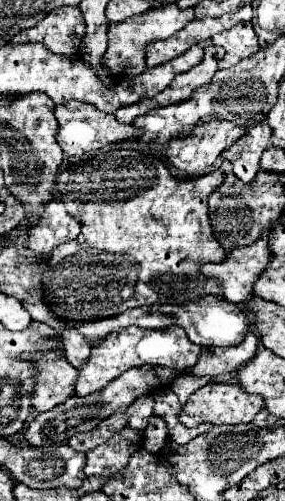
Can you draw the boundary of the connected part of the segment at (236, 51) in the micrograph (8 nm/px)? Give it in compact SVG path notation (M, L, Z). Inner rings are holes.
M238 23L232 29L214 35L210 41L214 45L224 47L224 51L226 51L220 65L218 65L220 69L226 69L226 67L238 63L240 59L246 59L246 57L250 57L252 53L256 53L260 49L258 37L256 37L250 23Z

